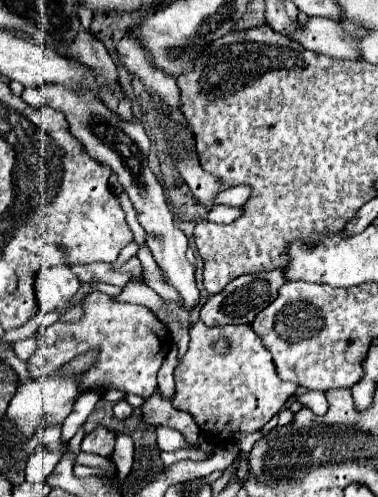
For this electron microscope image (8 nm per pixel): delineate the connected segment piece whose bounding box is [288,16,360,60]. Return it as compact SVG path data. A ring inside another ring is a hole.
M308 16L308 20L296 22L294 30L288 34L288 38L296 40L300 46L314 50L314 52L324 52L334 58L352 58L360 60L360 54L350 40L340 28L340 24L328 20L328 18L316 18Z

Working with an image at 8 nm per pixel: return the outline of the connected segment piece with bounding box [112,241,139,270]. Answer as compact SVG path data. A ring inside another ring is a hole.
M135 241L129 243L124 249L122 249L118 260L112 263L112 268L118 270L124 263L126 263L130 258L136 256L139 247Z

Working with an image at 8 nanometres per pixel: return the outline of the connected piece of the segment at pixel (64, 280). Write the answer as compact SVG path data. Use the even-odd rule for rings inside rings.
M66 266L42 270L36 278L36 300L40 310L66 312L72 298L80 290L80 280Z

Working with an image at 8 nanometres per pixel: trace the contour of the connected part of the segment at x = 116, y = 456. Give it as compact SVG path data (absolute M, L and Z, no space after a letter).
M116 433L115 448L112 454L112 460L116 464L117 475L119 480L124 480L133 469L134 443L130 436L123 433Z

